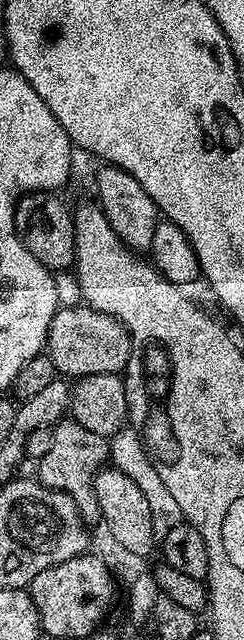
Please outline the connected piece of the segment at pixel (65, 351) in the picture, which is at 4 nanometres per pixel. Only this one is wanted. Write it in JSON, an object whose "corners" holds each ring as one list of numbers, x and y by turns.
{"corners":[[88,305,68,306,57,309,48,331,47,355,55,364,57,373,66,378,79,378,90,374,120,374,132,357,132,340,120,335,120,320,112,315,102,314]]}

